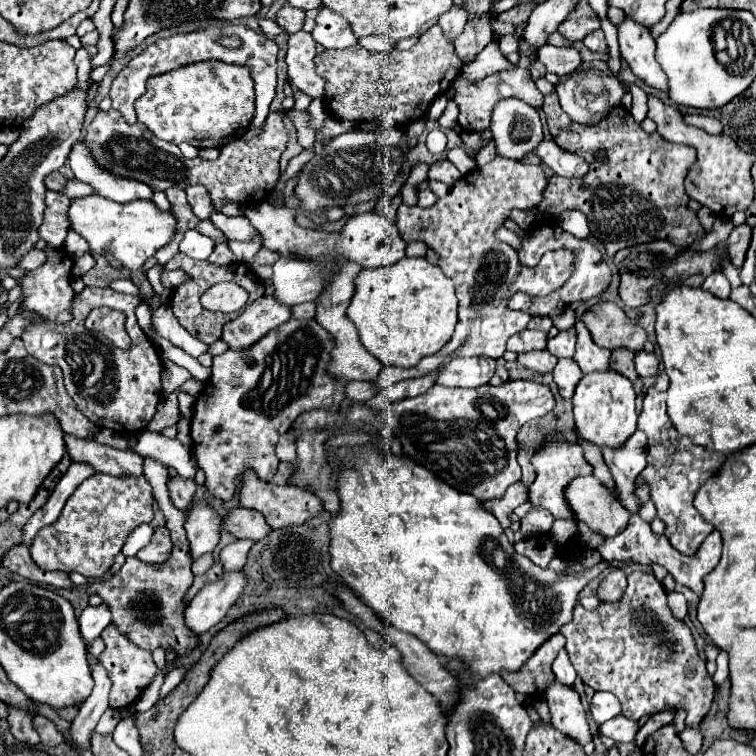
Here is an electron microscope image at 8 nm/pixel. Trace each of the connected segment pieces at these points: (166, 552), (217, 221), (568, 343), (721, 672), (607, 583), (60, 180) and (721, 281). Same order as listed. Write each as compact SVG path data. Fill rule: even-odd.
M155 528L151 542L137 552L137 558L149 564L161 564L171 556L171 548L173 544L171 544L167 528Z
M215 212L211 216L211 220L217 228L223 230L227 240L253 240L259 236L257 230L251 226L251 222L245 216L229 218L229 216L223 216L221 212Z
M575 328L569 330L561 330L555 338L549 340L547 350L557 356L557 358L573 358L575 354L575 342L577 342L577 332Z
M719 652L717 656L717 672L713 674L713 682L721 684L729 676L729 666L727 666L727 652Z
M613 568L603 582L599 584L599 598L601 600L619 600L619 596L627 588L627 576L621 568Z
M51 172L47 178L45 178L45 186L47 186L47 190L61 190L63 186L65 186L65 178L59 174L59 172Z
M713 272L711 276L705 278L705 282L701 284L701 290L717 296L717 298L729 298L729 292L731 292L731 284L729 280L725 278L723 272Z

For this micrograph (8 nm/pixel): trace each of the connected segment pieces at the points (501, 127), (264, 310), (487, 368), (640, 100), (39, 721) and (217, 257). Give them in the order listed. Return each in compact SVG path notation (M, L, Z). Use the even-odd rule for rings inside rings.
M501 100L493 108L491 134L497 156L523 160L533 154L543 140L539 112L521 100Z
M265 294L247 306L241 316L225 324L223 340L229 344L229 348L247 348L289 318L291 308L281 304L275 294Z
M455 358L437 374L435 384L449 388L477 388L491 380L495 374L495 360L487 358Z
M631 84L631 96L633 96L633 108L631 108L631 116L637 120L637 122L643 122L647 118L647 94Z
M35 716L35 718L33 718L33 726L35 726L35 730L39 732L43 746L53 748L53 746L59 746L59 744L63 742L63 734L55 728L55 724L53 724L49 718L45 718L45 716Z
M221 242L221 244L217 244L217 248L213 250L213 254L209 256L209 262L215 262L215 264L223 266L223 264L235 262L235 256L233 256L233 252L229 250L229 246L227 246L225 242Z

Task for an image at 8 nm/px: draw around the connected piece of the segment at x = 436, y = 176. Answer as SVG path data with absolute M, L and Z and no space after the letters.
M441 160L429 168L429 180L439 180L447 186L453 186L457 180L461 180L461 172L449 160Z

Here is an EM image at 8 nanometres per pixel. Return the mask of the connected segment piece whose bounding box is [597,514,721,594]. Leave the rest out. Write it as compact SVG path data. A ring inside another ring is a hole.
M631 514L627 528L619 536L605 538L605 542L597 550L603 556L603 560L609 560L609 562L611 560L615 560L615 562L635 562L635 564L643 564L643 566L659 564L675 578L675 582L691 588L695 594L701 594L703 592L703 576L707 572L711 572L719 564L719 558L721 558L721 534L717 530L713 530L703 540L699 550L693 556L687 556L687 554L677 552L663 534L655 534L639 514Z

